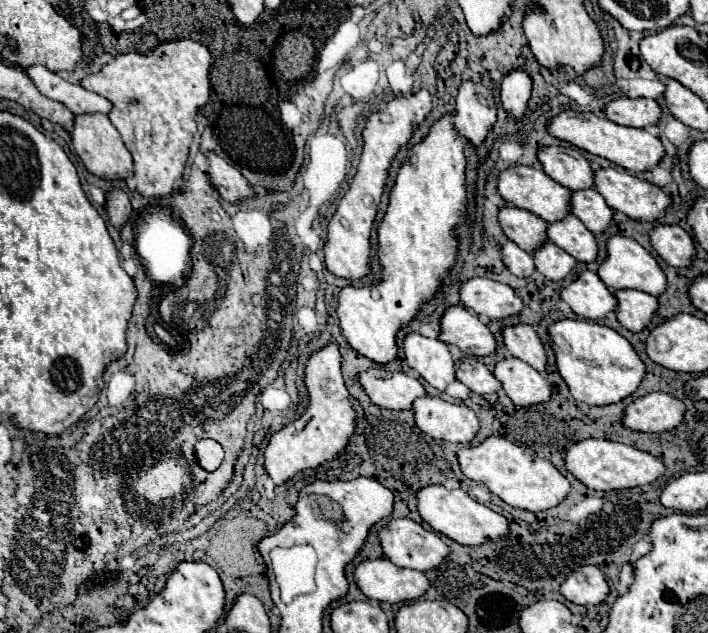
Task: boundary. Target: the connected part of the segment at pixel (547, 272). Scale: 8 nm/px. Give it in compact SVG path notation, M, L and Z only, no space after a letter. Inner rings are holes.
M544 242L532 252L536 270L548 280L564 280L578 264L568 252L558 248L554 242Z

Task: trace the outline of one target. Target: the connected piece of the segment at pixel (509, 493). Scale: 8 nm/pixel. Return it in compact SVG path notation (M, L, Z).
M486 438L478 446L464 446L458 450L458 464L464 476L474 482L482 482L498 498L514 508L524 508L530 512L540 512L560 504L568 492L568 480L546 460L540 458L532 448L522 448L504 438Z

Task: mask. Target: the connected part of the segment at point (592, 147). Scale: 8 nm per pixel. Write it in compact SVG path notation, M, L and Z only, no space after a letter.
M564 110L558 116L550 118L546 124L548 134L552 134L554 138L560 138L564 142L570 142L590 154L602 156L610 162L614 162L616 166L622 166L630 172L644 172L650 170L654 164L660 162L660 158L664 156L664 146L658 140L658 136L650 134L644 128L628 128L628 126L620 126L614 124L612 120L608 120L602 114L594 114L594 112L576 112L576 110Z

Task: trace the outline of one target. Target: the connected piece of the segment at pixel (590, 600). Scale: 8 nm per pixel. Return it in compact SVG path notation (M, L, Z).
M582 566L574 570L560 586L560 594L574 604L600 604L606 600L610 588L600 568Z

